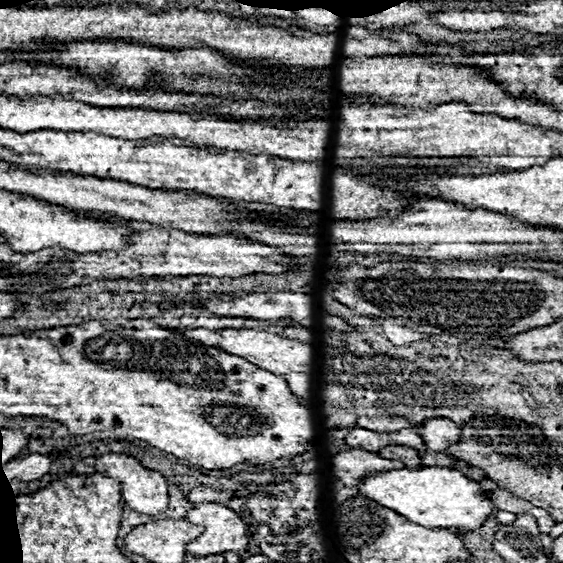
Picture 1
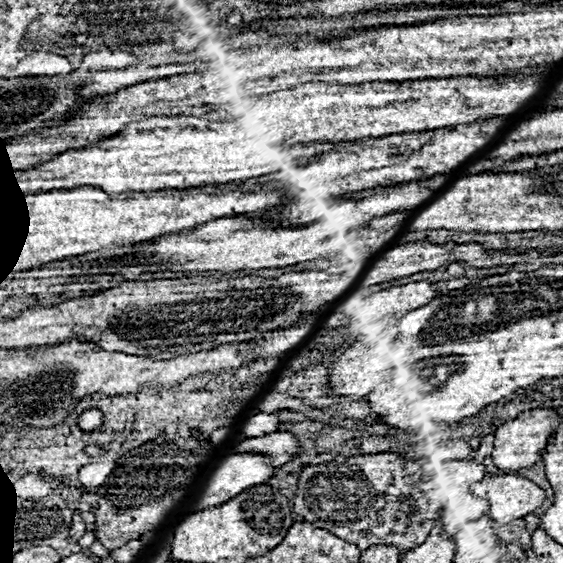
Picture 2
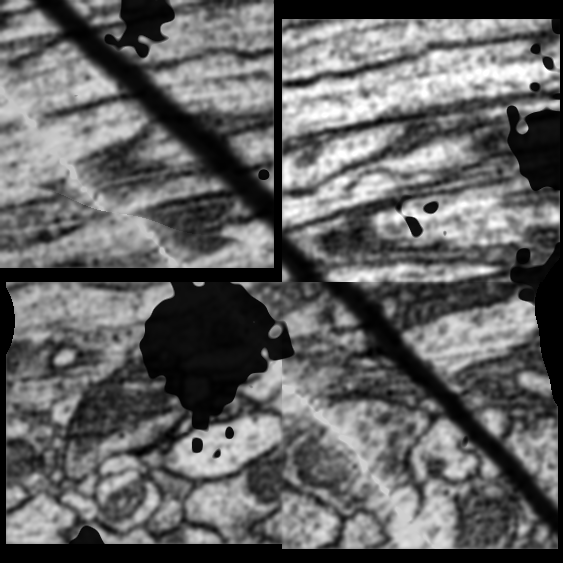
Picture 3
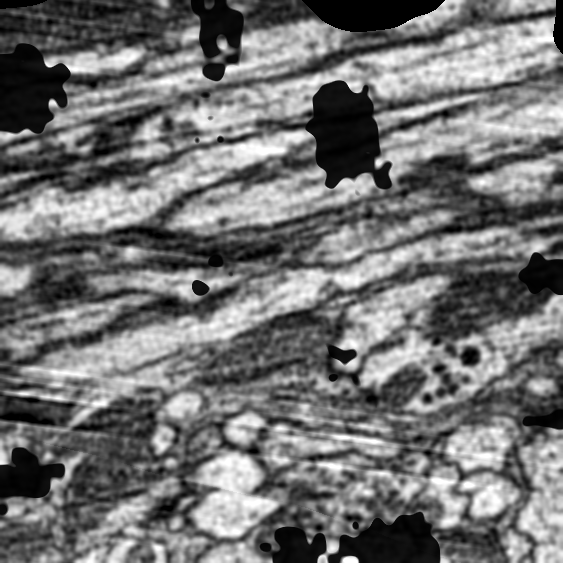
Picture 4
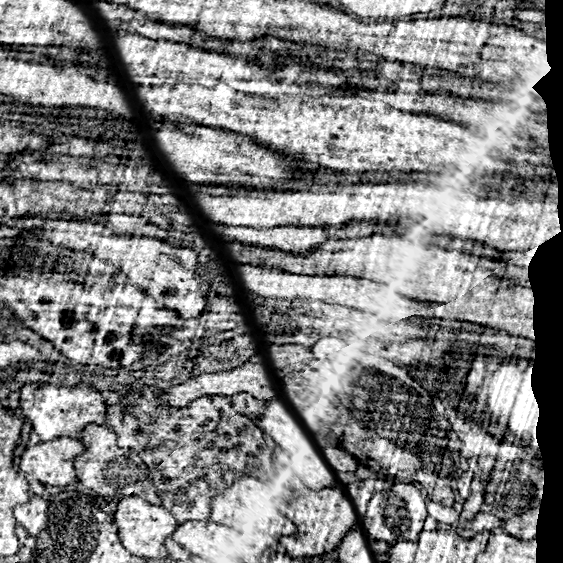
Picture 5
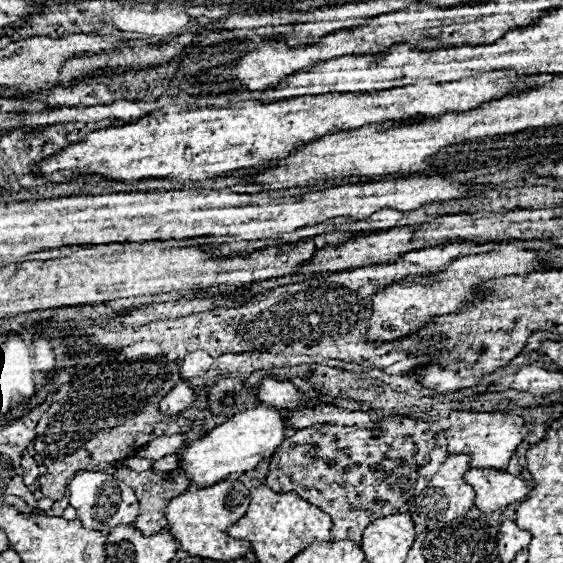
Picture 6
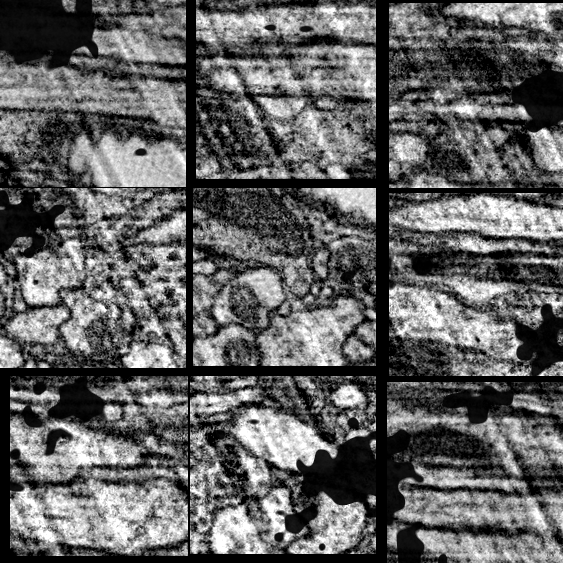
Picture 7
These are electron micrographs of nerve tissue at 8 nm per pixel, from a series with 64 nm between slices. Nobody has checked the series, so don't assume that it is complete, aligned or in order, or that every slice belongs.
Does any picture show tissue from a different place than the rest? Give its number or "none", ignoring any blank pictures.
none

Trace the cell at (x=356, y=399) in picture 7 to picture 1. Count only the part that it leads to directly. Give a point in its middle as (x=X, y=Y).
(x=437, y=434)

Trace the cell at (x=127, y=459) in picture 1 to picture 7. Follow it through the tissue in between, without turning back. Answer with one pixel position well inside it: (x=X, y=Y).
(x=40, y=276)

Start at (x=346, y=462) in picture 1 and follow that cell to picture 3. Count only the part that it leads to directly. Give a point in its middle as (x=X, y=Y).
(x=286, y=407)

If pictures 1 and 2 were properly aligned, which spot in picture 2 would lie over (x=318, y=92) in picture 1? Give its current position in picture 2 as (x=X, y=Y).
(x=333, y=75)

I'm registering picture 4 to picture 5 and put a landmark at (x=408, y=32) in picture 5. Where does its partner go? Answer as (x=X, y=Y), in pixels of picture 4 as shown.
(x=80, y=92)

